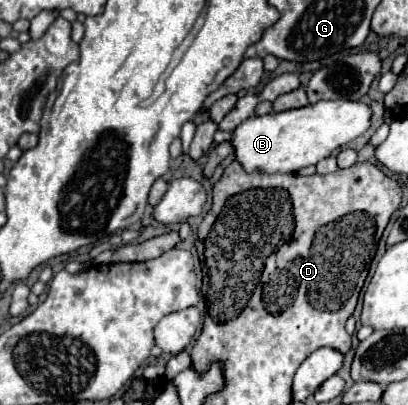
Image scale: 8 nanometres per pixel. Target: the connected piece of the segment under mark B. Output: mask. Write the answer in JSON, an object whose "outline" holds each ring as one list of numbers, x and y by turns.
{"outline":[[319,101,299,109,247,119,233,131,233,147,237,161,245,167,245,171,261,169,265,173,295,173,303,167,317,165,335,149,345,147,353,139,361,137,369,125,371,107,361,101]]}

